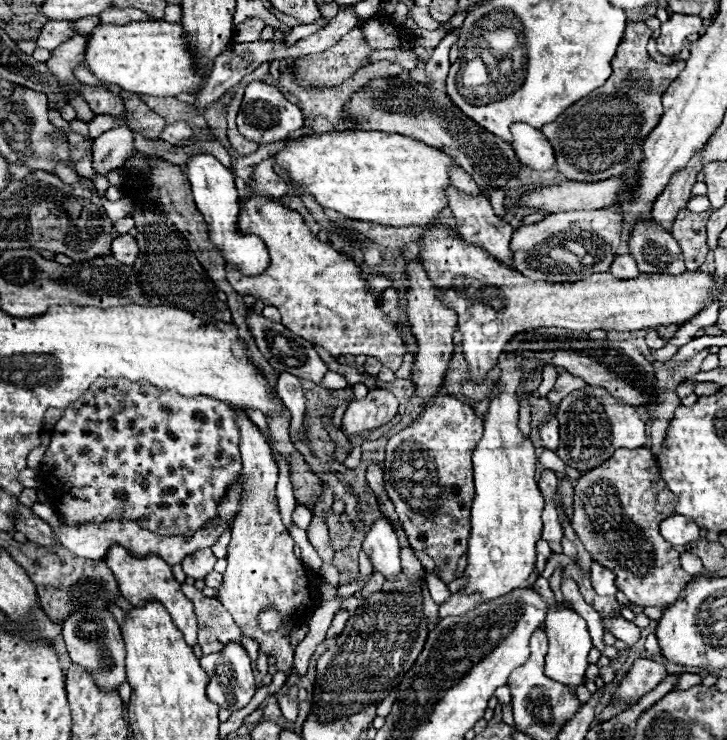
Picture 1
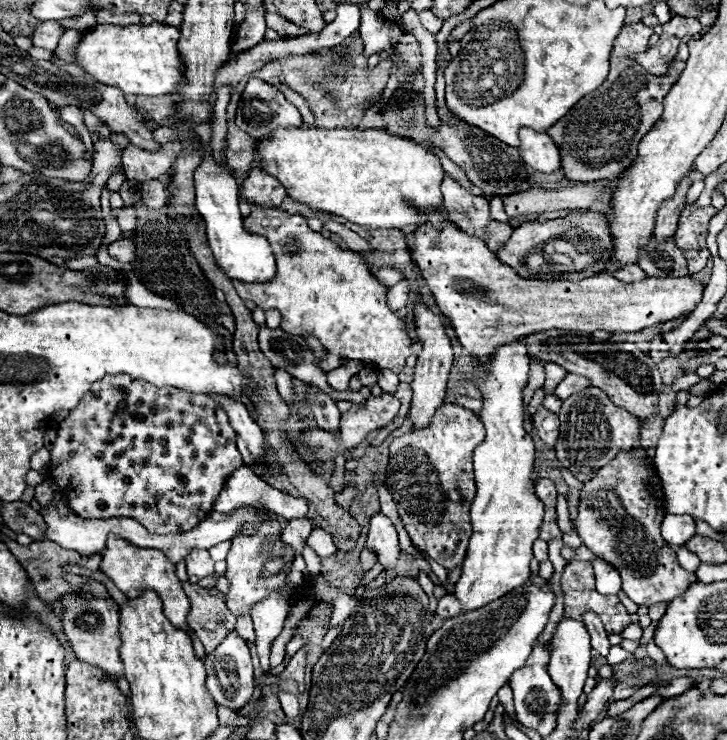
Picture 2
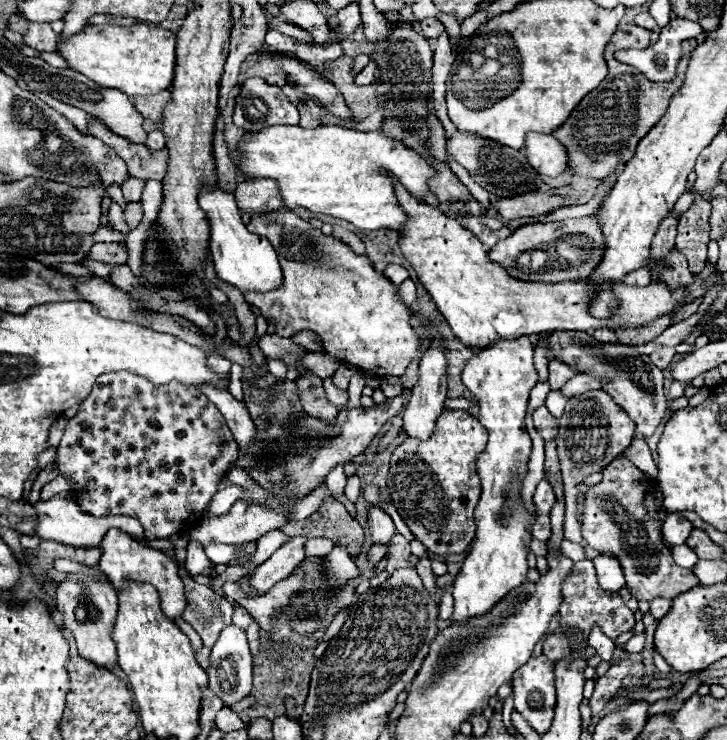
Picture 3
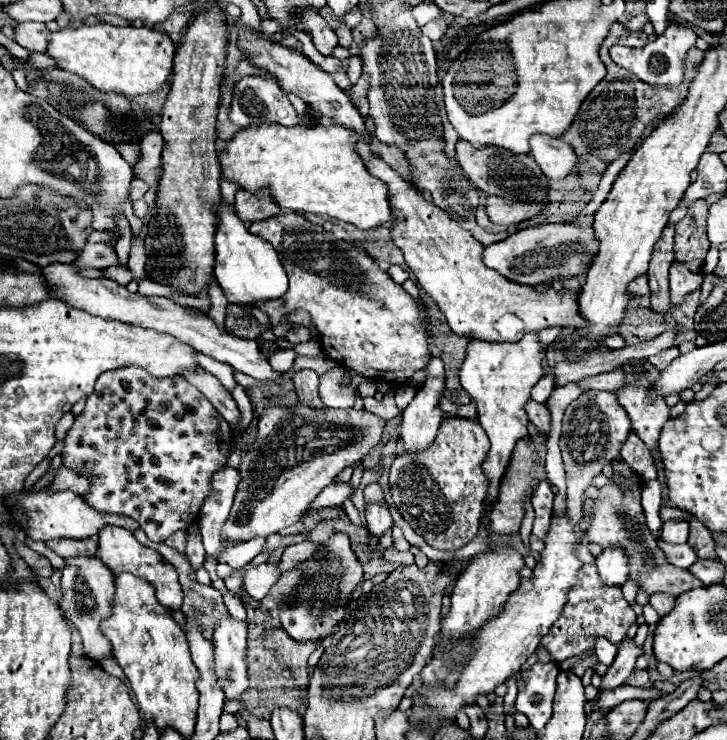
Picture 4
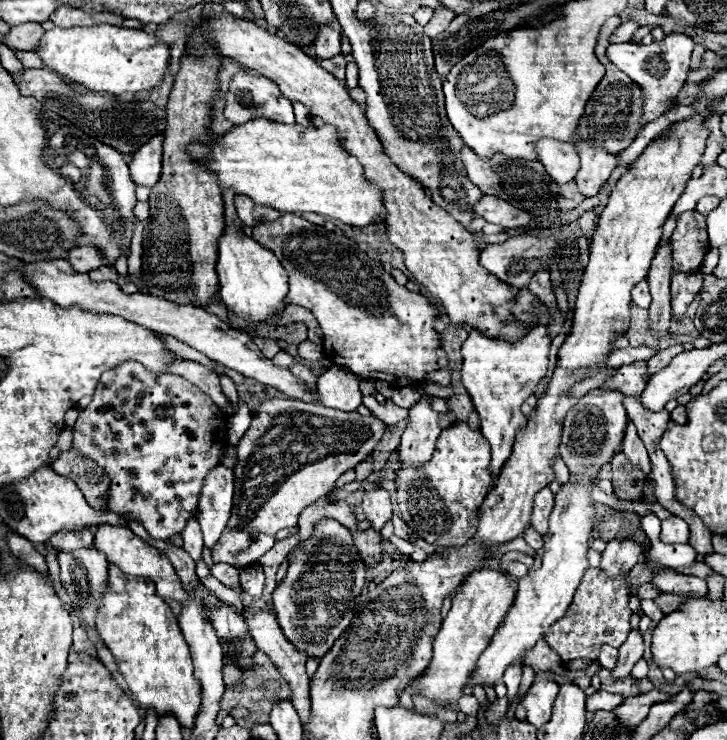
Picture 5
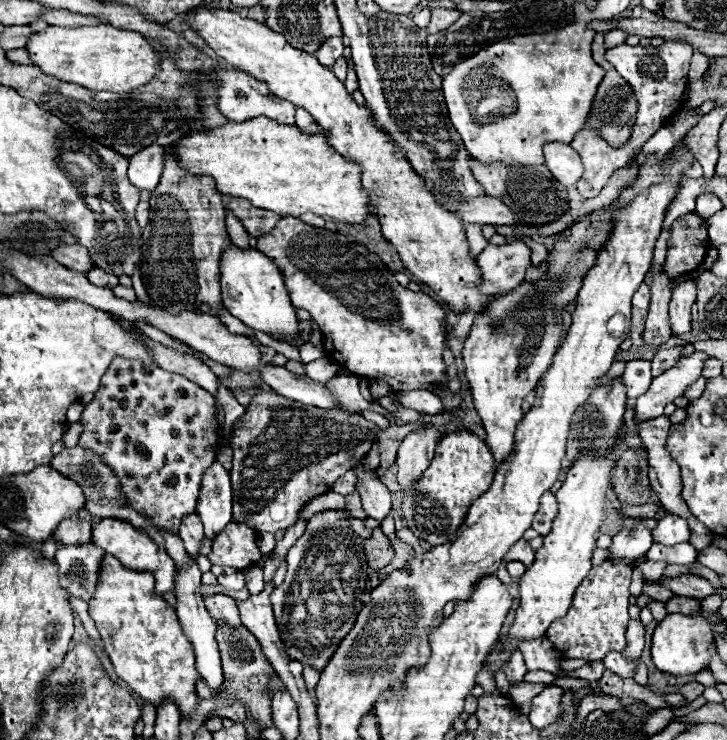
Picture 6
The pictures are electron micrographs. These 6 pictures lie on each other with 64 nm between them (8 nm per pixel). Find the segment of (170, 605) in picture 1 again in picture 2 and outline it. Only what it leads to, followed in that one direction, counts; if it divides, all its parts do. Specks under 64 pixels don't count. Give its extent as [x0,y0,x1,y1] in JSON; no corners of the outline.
[102,536,192,636]

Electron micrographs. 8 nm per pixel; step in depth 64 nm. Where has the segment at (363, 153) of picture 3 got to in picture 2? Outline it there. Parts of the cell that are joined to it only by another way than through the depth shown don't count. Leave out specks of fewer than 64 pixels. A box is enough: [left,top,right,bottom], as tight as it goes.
[258,128,444,228]

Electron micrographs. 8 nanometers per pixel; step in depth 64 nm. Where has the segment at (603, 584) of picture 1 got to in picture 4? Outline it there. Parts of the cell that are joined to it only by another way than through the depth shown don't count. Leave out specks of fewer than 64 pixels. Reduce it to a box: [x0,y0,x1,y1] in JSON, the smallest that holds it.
[596,548,628,586]

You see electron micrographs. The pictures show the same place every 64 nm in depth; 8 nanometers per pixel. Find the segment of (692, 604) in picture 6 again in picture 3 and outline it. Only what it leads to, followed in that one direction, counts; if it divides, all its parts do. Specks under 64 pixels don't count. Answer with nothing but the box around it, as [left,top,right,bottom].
[650,598,672,620]

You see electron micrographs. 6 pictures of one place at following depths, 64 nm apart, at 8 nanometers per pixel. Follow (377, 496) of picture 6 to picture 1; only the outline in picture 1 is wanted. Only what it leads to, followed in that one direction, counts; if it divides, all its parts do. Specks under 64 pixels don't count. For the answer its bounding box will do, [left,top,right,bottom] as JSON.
[362,518,400,578]

